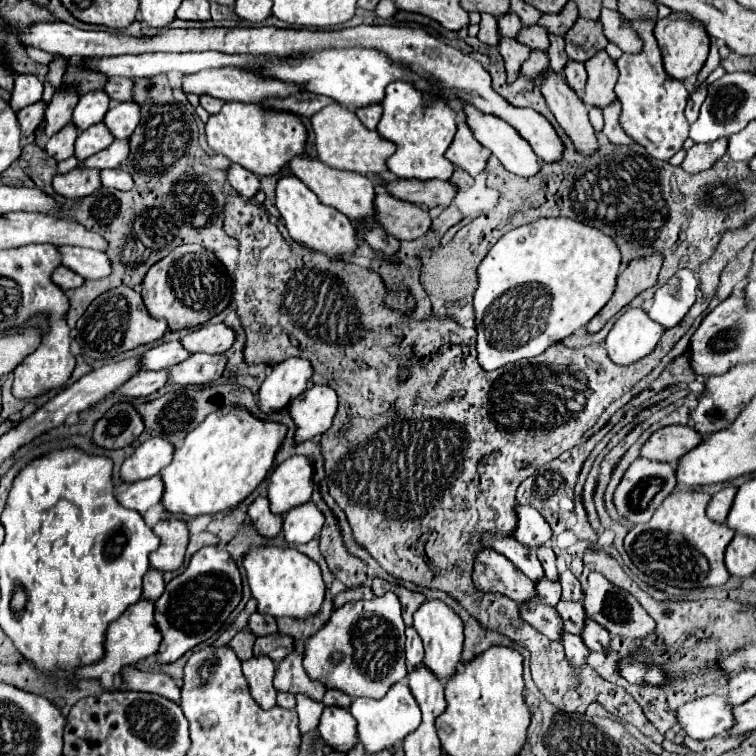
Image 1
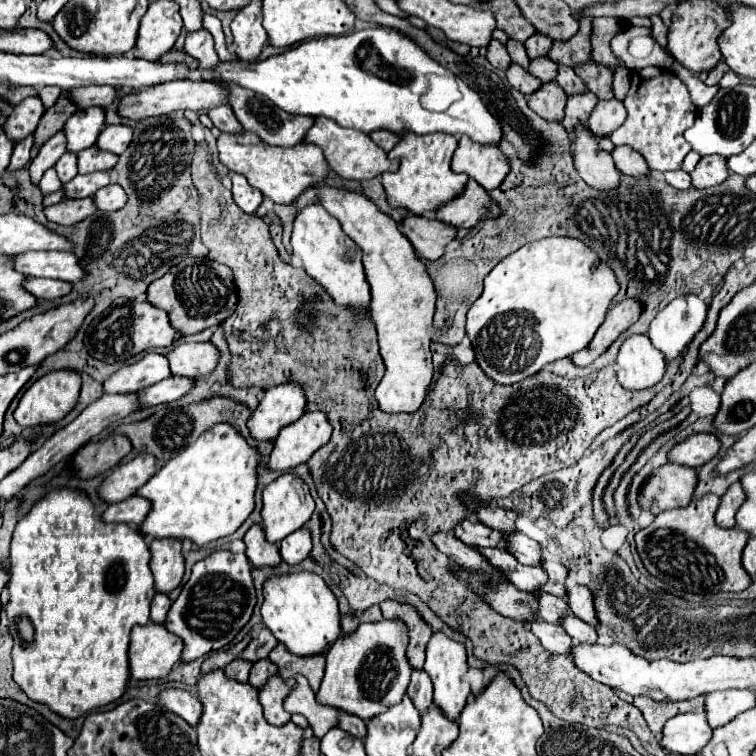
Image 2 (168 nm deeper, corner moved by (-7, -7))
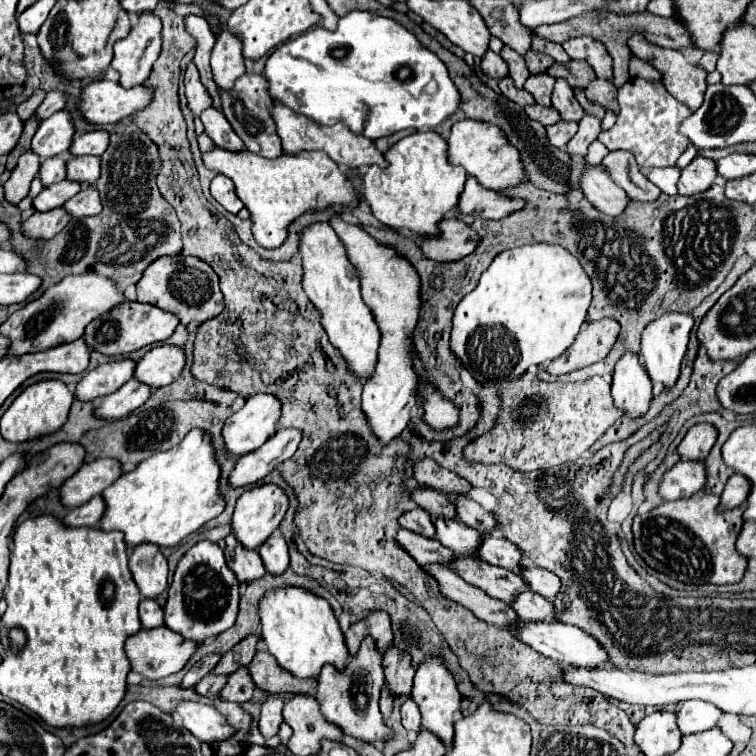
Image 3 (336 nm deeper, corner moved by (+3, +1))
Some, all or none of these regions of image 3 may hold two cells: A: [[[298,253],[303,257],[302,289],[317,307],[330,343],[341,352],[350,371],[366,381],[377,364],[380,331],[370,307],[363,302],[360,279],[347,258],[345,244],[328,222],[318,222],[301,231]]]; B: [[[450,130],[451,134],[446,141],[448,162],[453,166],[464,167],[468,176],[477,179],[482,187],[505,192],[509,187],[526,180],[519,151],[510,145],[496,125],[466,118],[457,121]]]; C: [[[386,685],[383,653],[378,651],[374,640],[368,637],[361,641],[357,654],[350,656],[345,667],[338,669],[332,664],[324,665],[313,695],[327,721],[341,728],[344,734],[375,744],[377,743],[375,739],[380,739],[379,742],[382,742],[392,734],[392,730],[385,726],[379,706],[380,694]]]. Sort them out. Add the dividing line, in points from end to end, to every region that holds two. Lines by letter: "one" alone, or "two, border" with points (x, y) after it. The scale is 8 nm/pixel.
A: one
B: one
C: one

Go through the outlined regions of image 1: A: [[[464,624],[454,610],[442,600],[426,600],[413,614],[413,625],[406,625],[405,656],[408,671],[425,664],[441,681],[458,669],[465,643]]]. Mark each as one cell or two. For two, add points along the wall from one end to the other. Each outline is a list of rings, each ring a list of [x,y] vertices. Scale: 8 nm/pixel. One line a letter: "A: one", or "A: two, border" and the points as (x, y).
A: two, border (413, 624), (413, 628), (422, 642), (424, 650), (423, 662)

